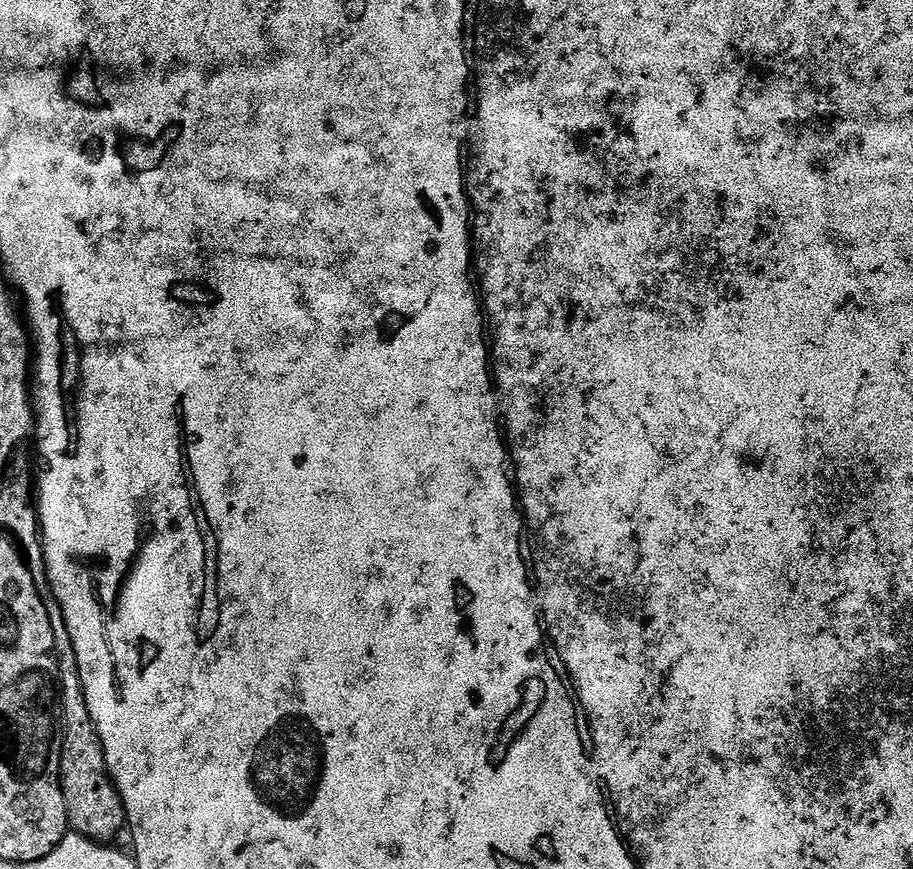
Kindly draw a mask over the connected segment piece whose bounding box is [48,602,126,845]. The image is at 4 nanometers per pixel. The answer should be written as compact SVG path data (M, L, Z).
M49 603L48 613L54 626L56 655L60 657L60 707L64 733L64 753L60 759L60 785L64 791L64 800L68 803L68 827L77 836L85 836L88 840L95 840L97 844L111 845L115 841L112 839L126 828L124 803L112 782L112 776L108 773L102 742L98 738L98 730L86 706L74 646L64 625L64 615L59 604Z

